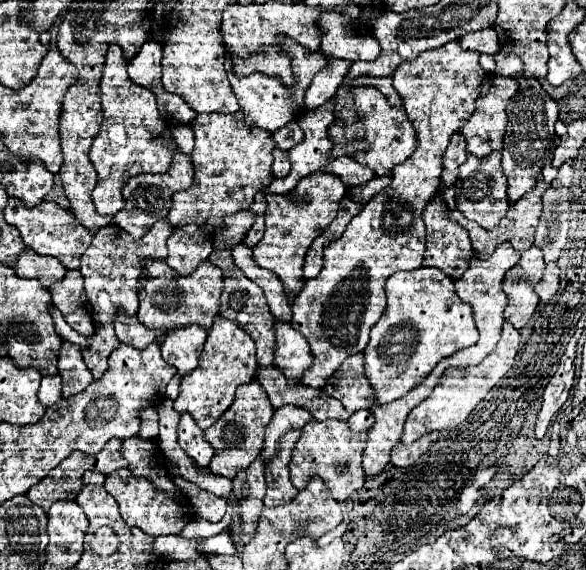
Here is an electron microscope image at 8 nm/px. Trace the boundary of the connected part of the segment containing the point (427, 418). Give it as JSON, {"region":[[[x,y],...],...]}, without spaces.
{"region":[[[508,321],[502,325],[502,337],[496,345],[496,349],[484,357],[482,363],[474,365],[474,367],[466,367],[466,369],[456,369],[456,367],[448,367],[444,371],[444,375],[440,377],[440,383],[434,387],[434,391],[430,393],[428,399],[424,399],[420,405],[416,405],[416,409],[412,409],[408,413],[408,419],[404,423],[404,435],[402,435],[402,443],[412,443],[418,437],[422,437],[424,433],[432,433],[432,431],[442,431],[442,429],[452,429],[456,425],[460,425],[462,421],[466,421],[466,417],[470,415],[470,411],[486,397],[486,393],[502,379],[506,377],[506,373],[512,369],[514,365],[514,357],[518,353],[518,343],[520,343],[520,331],[510,325]]]}

